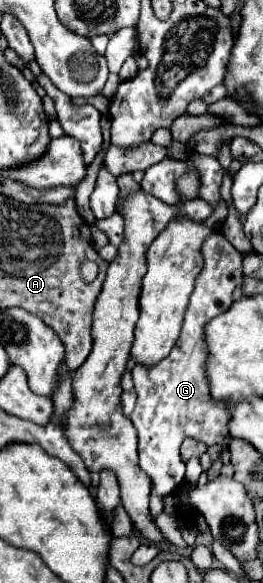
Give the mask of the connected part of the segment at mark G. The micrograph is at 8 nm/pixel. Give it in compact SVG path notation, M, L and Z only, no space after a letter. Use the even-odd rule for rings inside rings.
M213 233L205 239L203 247L203 269L195 279L195 289L189 299L185 313L185 323L175 343L175 349L151 369L135 365L131 371L137 405L131 413L131 421L139 433L139 467L151 477L149 513L155 519L163 511L163 497L175 491L185 475L185 463L179 457L179 445L185 437L203 441L205 445L223 445L227 441L227 409L225 405L215 405L207 393L207 379L203 373L205 365L205 341L203 325L233 301L233 289L243 281L243 255L221 235Z

